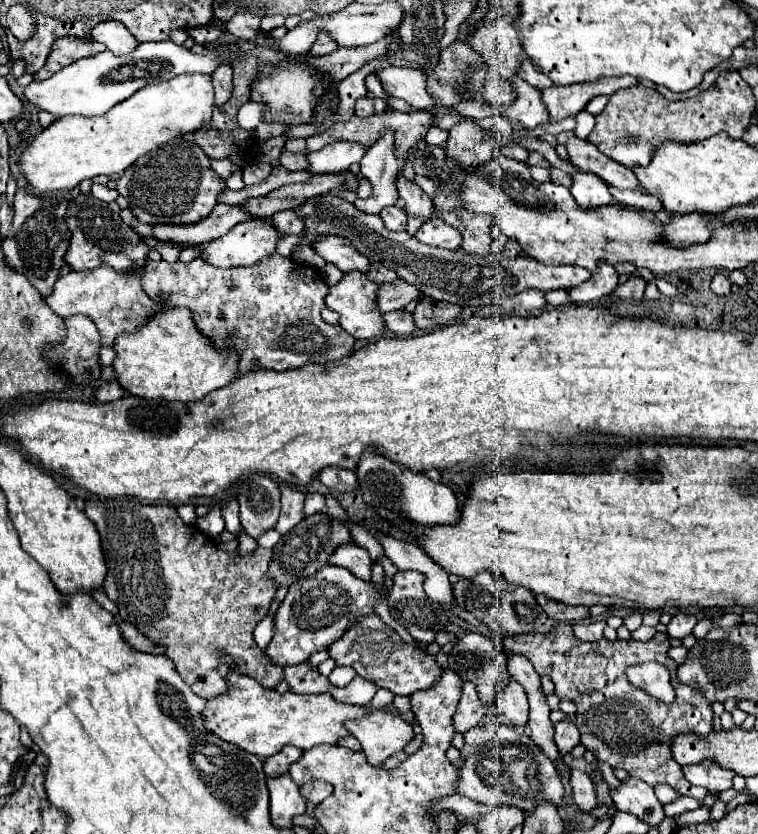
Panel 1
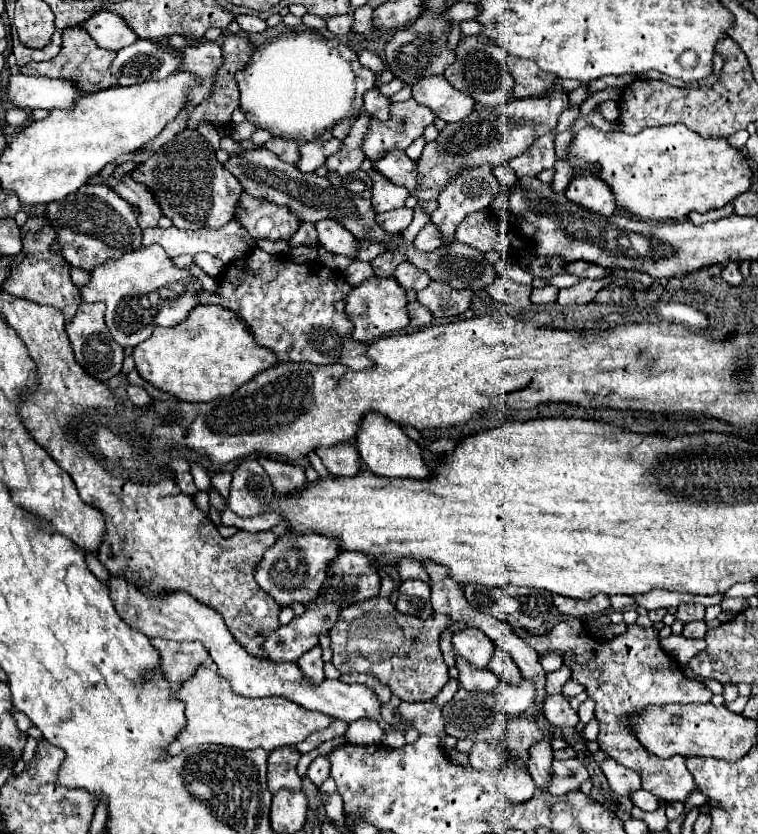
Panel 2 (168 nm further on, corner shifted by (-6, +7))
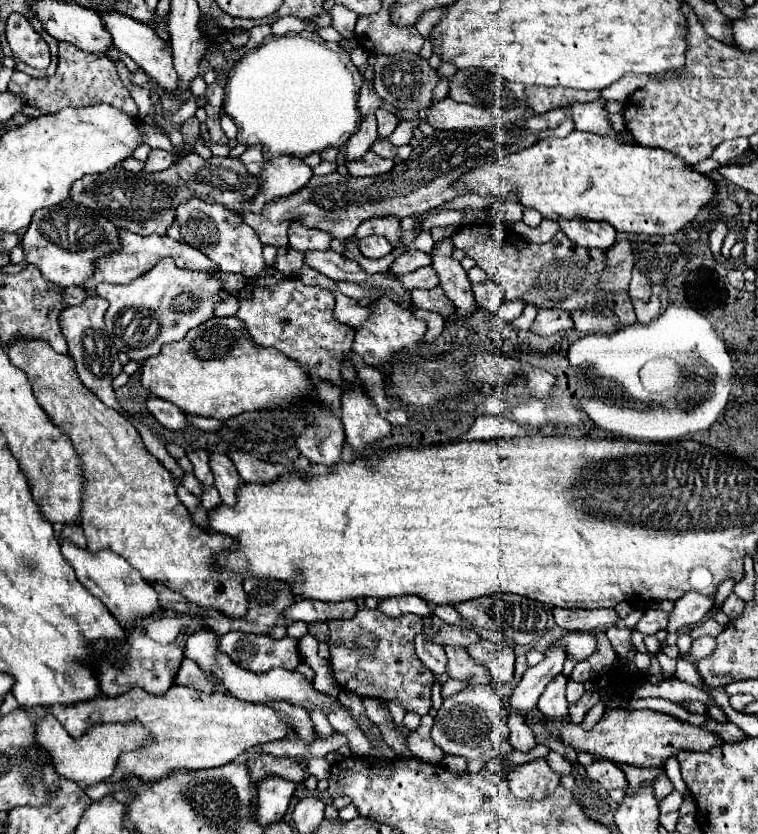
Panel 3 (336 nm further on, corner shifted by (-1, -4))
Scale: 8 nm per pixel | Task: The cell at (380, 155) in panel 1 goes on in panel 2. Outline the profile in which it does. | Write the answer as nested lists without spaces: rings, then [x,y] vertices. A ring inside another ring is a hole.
[[[377,169],[369,171],[369,177],[373,179],[373,197],[371,197],[371,205],[377,213],[389,211],[389,209],[397,209],[405,205],[405,199],[411,195],[407,189],[393,185],[391,181],[387,181],[387,177],[383,177]]]

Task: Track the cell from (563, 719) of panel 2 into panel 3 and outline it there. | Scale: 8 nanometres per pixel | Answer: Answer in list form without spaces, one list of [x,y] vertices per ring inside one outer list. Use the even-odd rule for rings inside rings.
[[[558,674],[550,680],[546,690],[542,692],[538,700],[538,710],[554,720],[566,720],[568,718],[568,702],[566,702],[566,682],[568,678],[564,674]]]

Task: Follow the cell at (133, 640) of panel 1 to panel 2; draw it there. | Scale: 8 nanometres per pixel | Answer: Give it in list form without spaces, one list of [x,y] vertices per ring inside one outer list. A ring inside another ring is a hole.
[[[163,637],[151,639],[151,643],[159,649],[163,673],[171,681],[187,681],[191,673],[203,663],[207,663],[209,653],[199,641],[167,641]]]

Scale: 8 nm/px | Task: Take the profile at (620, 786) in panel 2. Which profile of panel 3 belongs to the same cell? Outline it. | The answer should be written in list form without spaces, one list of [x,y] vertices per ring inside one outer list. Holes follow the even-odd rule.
[[[596,758],[590,766],[586,766],[586,774],[592,780],[600,782],[606,790],[614,790],[614,788],[626,790],[626,784],[628,784],[622,768],[606,758]]]

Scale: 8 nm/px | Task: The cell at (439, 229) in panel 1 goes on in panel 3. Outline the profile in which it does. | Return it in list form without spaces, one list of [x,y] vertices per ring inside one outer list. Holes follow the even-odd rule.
[[[408,250],[400,256],[394,258],[394,262],[390,264],[390,270],[396,274],[396,276],[404,276],[408,272],[414,272],[422,266],[428,266],[432,262],[432,258],[426,254],[426,252],[420,252],[420,250]]]

